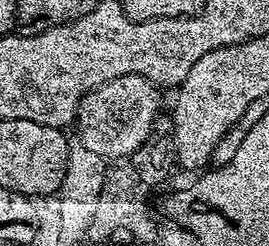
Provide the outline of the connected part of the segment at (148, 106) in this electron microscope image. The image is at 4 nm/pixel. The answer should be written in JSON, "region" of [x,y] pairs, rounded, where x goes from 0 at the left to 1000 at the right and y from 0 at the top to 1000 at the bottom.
{"region":[[[524,305],[439,313],[357,354],[297,407],[297,435],[283,451],[275,516],[297,528],[290,577],[398,654],[483,638],[554,577],[550,545],[595,451],[591,382],[599,374],[580,341]]]}

